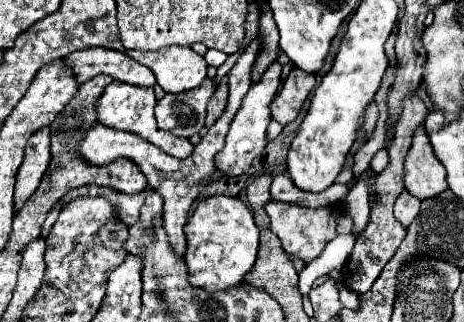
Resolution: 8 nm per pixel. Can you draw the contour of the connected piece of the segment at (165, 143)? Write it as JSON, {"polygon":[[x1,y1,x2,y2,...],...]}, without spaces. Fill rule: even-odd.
{"polygon":[[112,81,104,93,100,95,100,99,96,101,96,119,98,123,110,127,110,129,118,129,118,131,132,131,140,137,144,137,146,141,150,141,152,145,160,147,164,153,176,157,176,159,186,159,192,155,194,145,188,139,176,137,172,133,166,133,162,129,158,129,156,119,154,119,154,105,156,105,156,97,154,97,154,89,152,87,136,87,136,85,128,85,122,81]]}

